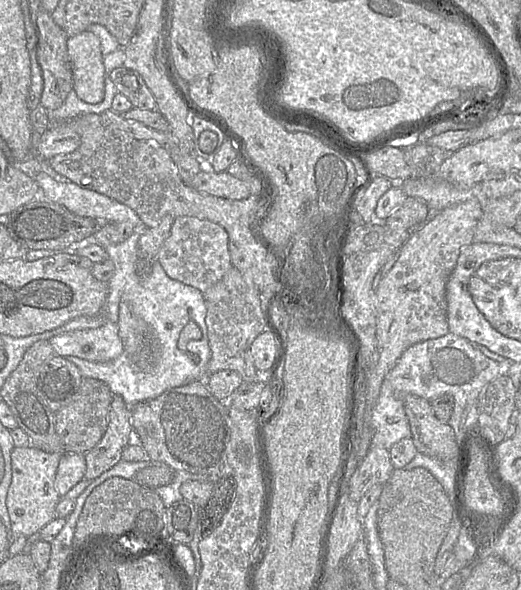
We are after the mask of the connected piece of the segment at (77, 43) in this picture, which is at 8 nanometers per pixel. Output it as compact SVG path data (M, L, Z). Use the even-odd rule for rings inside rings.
M85 30L68 38L67 51L73 71L73 89L78 97L89 104L100 103L105 96L100 39Z

